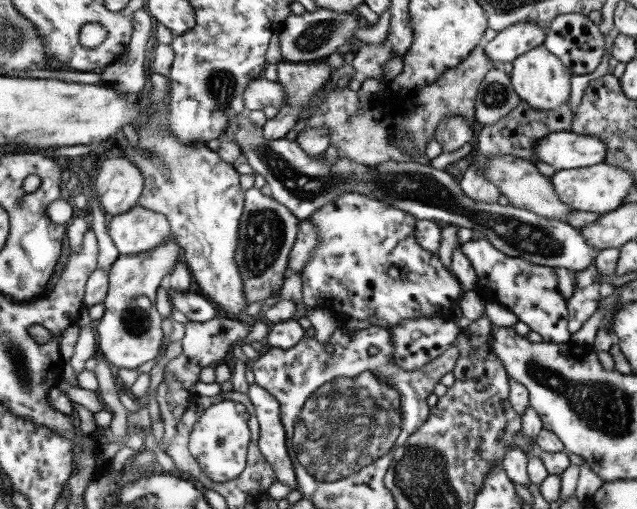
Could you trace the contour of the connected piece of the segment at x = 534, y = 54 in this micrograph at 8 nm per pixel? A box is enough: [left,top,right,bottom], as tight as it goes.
[507,44,573,110]

